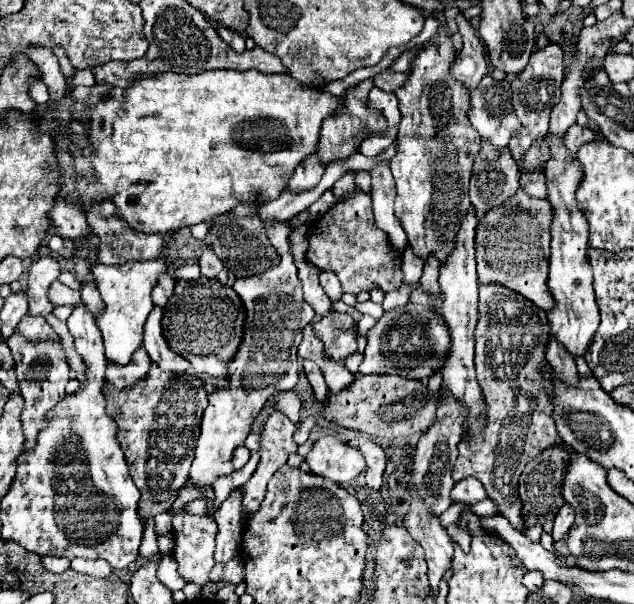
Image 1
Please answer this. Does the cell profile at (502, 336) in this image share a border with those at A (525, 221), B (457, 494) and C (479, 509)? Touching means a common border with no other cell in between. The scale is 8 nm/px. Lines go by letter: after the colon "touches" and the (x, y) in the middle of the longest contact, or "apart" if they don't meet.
A: touches (516, 293)
B: touches (477, 480)
C: touches (494, 503)

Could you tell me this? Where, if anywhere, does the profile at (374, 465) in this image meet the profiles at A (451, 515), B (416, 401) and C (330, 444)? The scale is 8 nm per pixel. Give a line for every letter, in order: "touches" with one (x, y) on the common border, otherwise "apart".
A: apart
B: touches (367, 435)
C: touches (363, 457)

